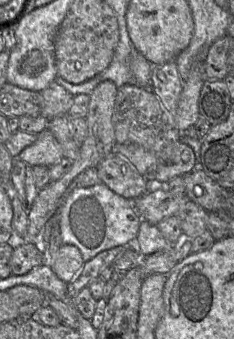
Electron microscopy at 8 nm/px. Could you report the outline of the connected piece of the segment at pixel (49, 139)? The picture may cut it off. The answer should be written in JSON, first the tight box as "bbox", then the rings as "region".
{"bbox":[18,128,64,167],"region":[[[46,128],[37,134],[37,140],[26,147],[18,158],[31,166],[42,165],[50,167],[64,157],[61,145],[52,132]]]}

